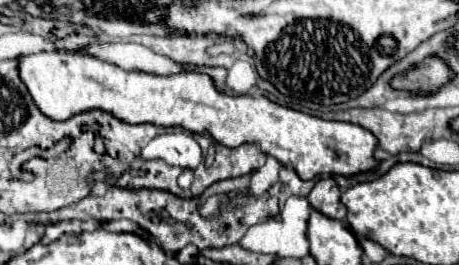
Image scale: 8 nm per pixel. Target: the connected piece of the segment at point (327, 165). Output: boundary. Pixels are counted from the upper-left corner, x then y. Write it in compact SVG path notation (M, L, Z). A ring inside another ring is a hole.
M58 51L24 55L18 67L20 67L20 79L28 87L38 109L56 121L66 121L82 111L102 109L126 123L152 123L152 125L164 125L164 127L180 125L192 133L208 131L218 143L226 147L238 147L242 143L256 143L266 155L272 155L286 167L292 167L300 175L300 179L314 179L318 175L352 177L358 173L374 171L380 163L374 155L374 151L378 149L376 137L370 131L364 131L364 127L356 127L354 123L342 123L342 121L324 121L320 117L312 117L312 115L288 109L288 107L280 107L278 103L272 103L266 97L224 95L216 91L210 77L196 73L196 71L162 77L162 75L126 71L114 63L106 63L90 55L58 53Z

